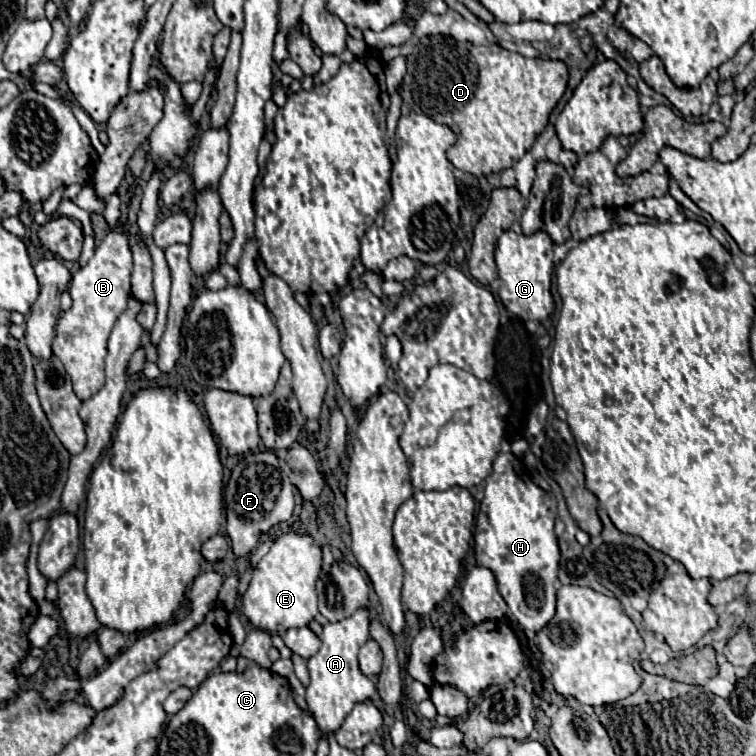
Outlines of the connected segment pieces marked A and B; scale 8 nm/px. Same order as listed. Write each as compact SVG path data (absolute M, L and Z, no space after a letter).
M364 608L358 610L352 618L346 618L342 622L334 622L334 624L328 622L320 636L322 640L320 650L308 660L310 684L306 692L306 704L318 724L322 738L334 734L342 726L342 720L348 716L348 712L356 704L366 702L376 692L374 682L360 672L358 658L356 658L360 646L366 644L366 640L370 638L368 626L370 626L370 618Z
M112 228L106 238L96 246L94 256L88 260L88 264L72 276L72 308L60 316L52 348L64 364L66 374L72 378L74 394L80 400L88 400L104 384L106 342L118 316L126 310L130 294L130 272L132 252L128 248L128 232Z

